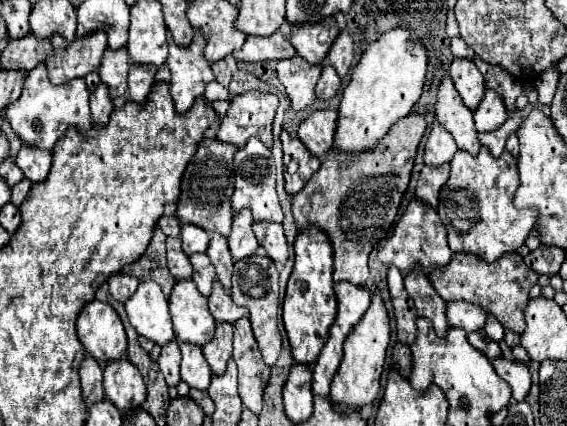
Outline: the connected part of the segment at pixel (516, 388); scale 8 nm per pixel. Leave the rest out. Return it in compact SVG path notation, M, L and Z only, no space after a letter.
M501 357L501 361L493 361L493 367L501 379L505 379L513 389L513 399L523 401L531 387L531 373L525 363L519 361L507 361Z

